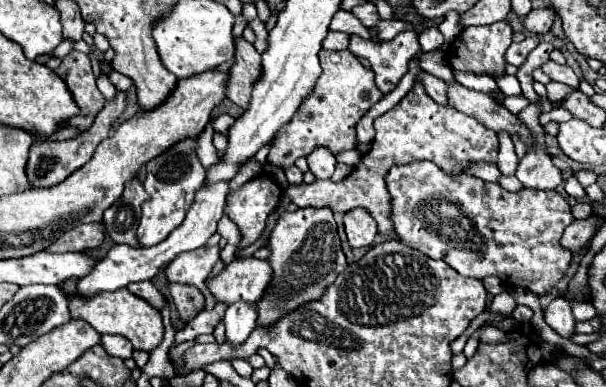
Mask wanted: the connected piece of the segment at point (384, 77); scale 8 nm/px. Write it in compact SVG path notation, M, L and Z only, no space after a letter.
M412 29L400 31L392 41L386 43L370 43L358 35L352 35L348 49L354 55L362 55L370 61L376 75L376 85L382 93L390 93L398 85L398 81L408 73L410 59L420 53Z

